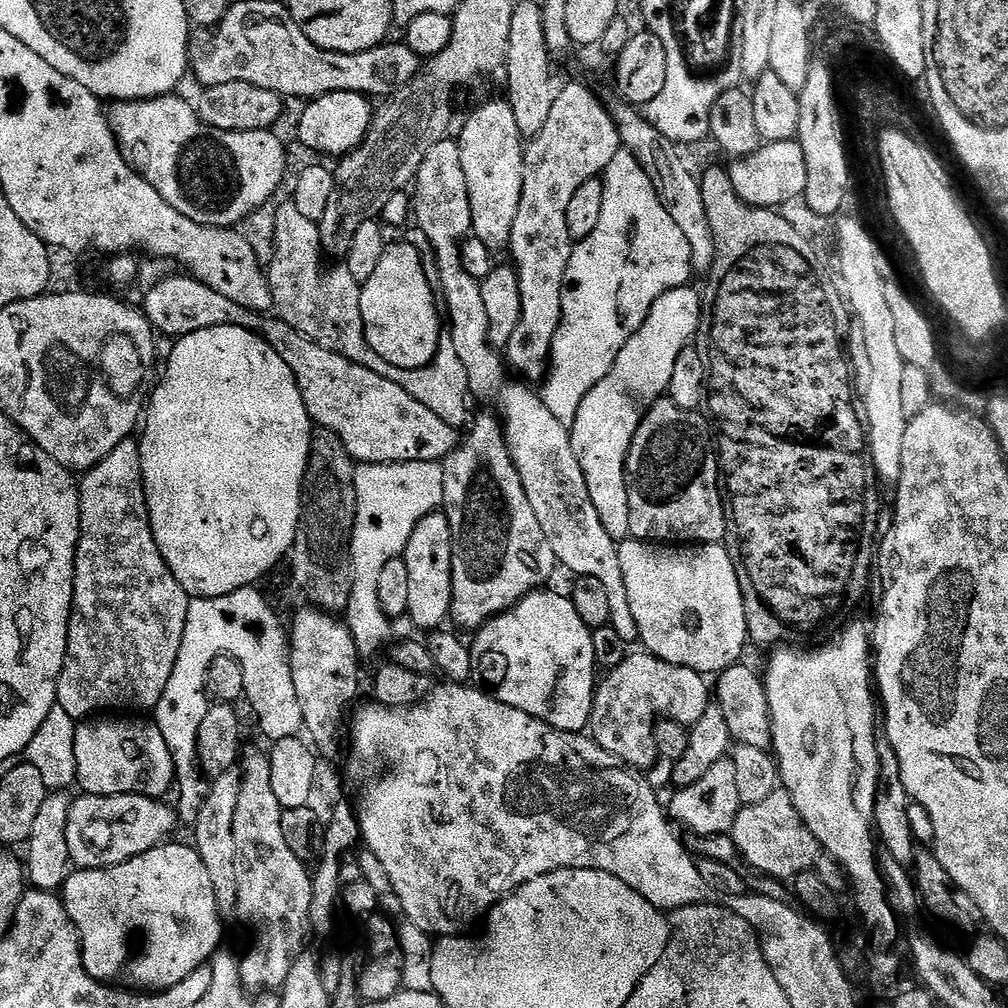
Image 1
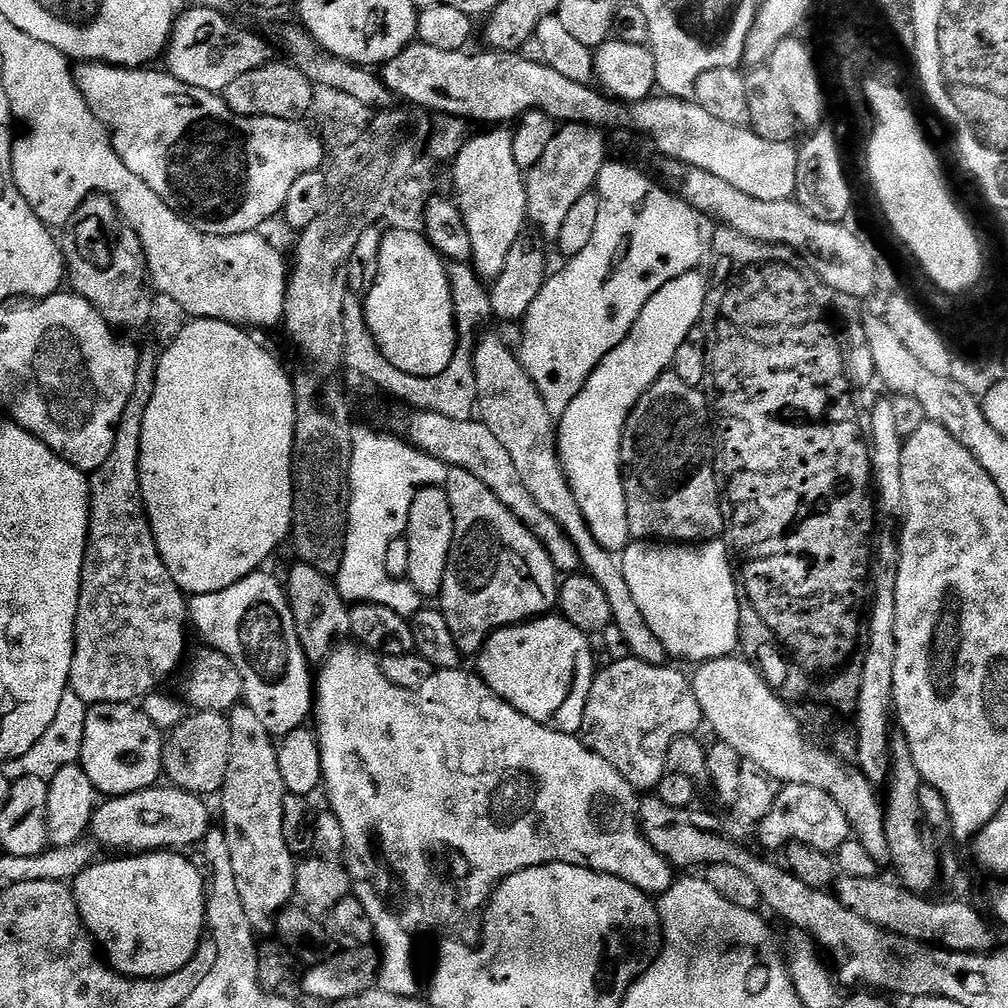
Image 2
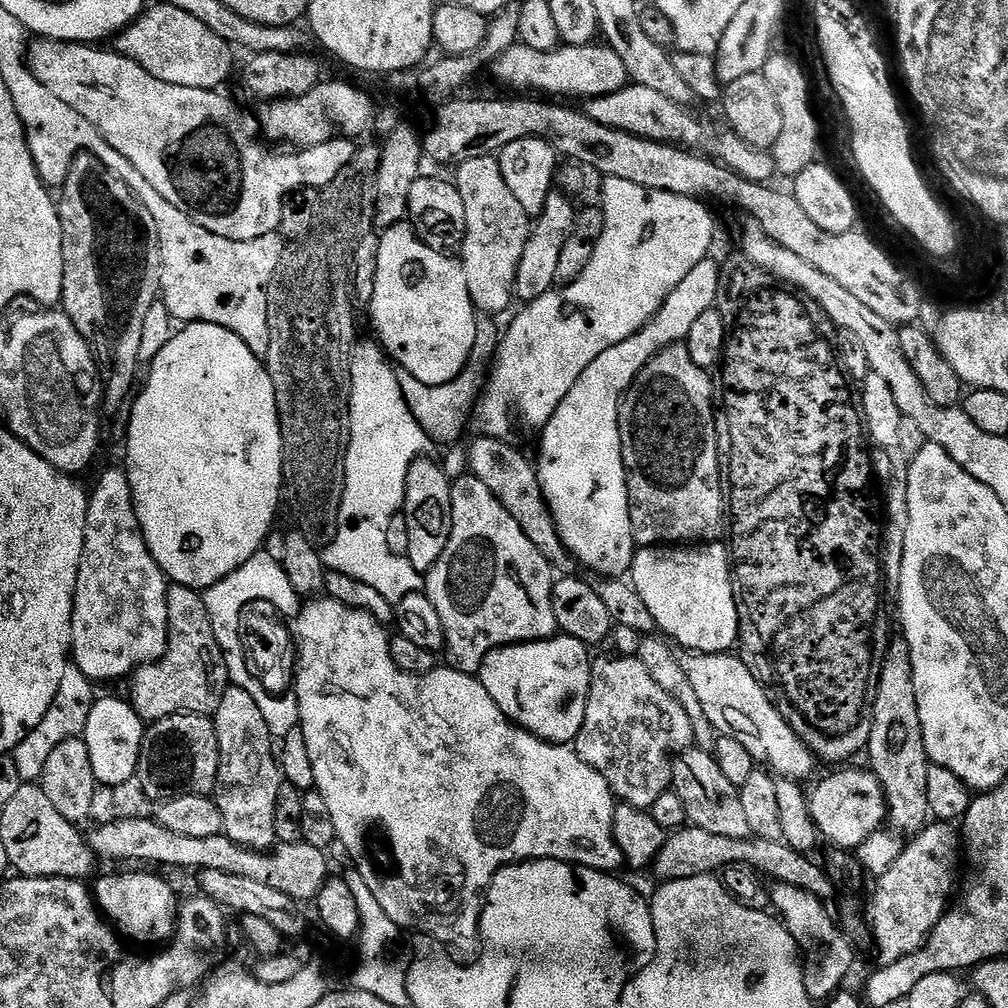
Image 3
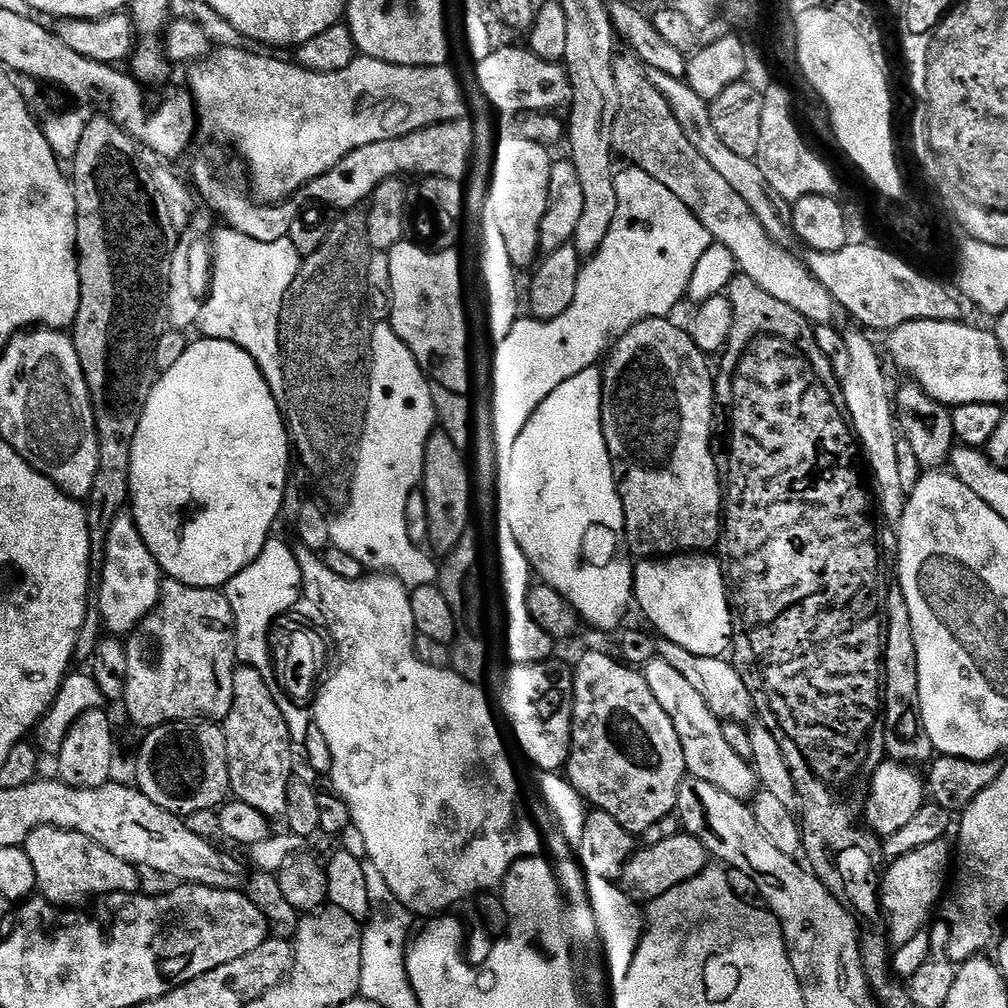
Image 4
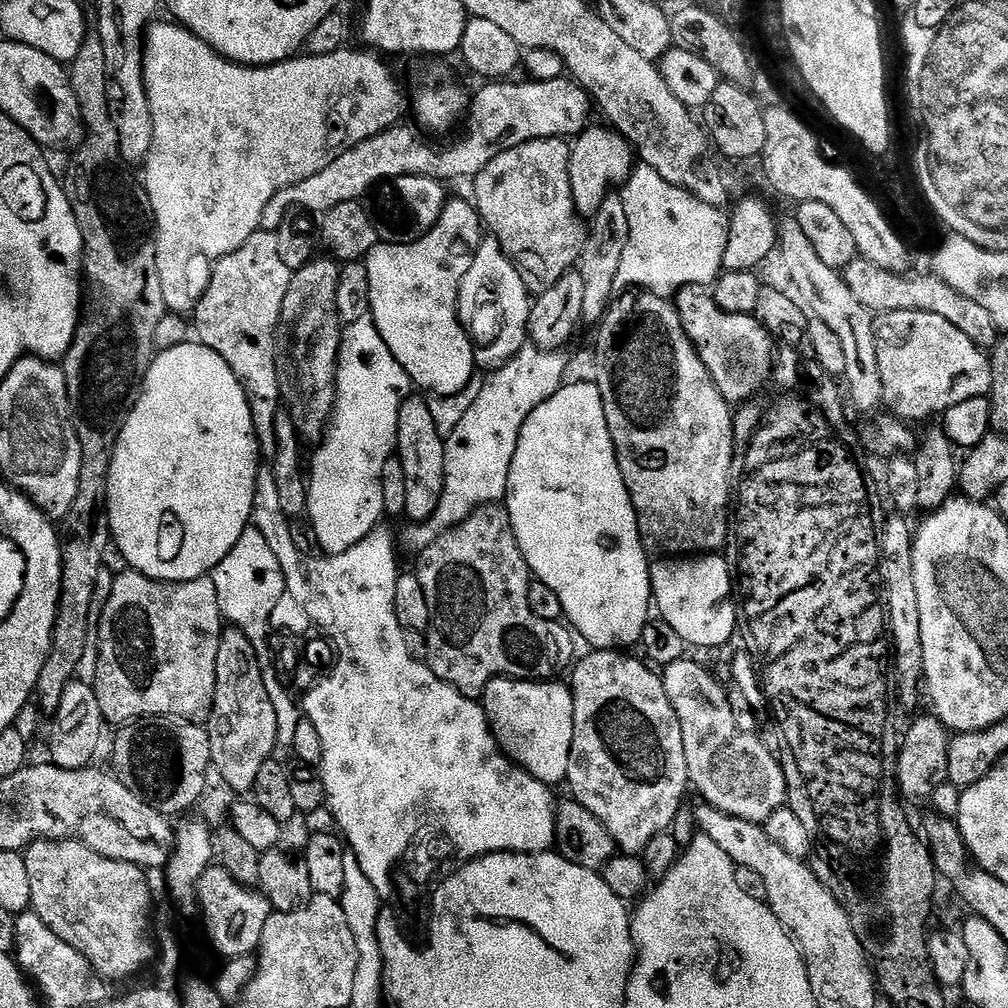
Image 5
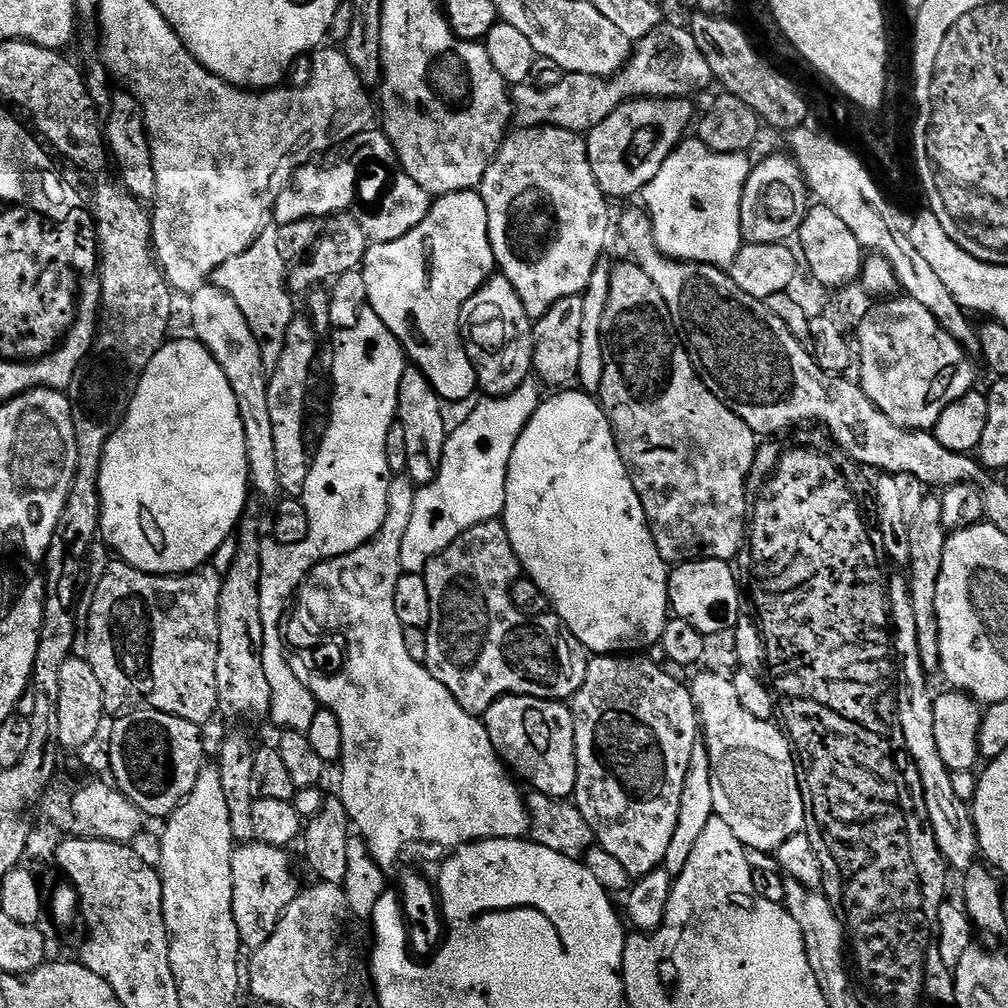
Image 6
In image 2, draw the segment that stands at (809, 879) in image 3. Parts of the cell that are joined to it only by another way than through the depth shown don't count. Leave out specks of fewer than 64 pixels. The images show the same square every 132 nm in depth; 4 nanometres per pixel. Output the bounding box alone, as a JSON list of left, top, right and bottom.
[834,875,998,952]

